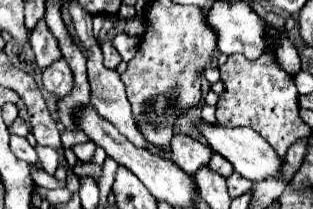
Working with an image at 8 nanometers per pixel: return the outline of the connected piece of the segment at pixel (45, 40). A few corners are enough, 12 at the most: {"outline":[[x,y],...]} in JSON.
{"outline":[[42,18],[30,36],[38,68],[58,60],[60,48]]}

